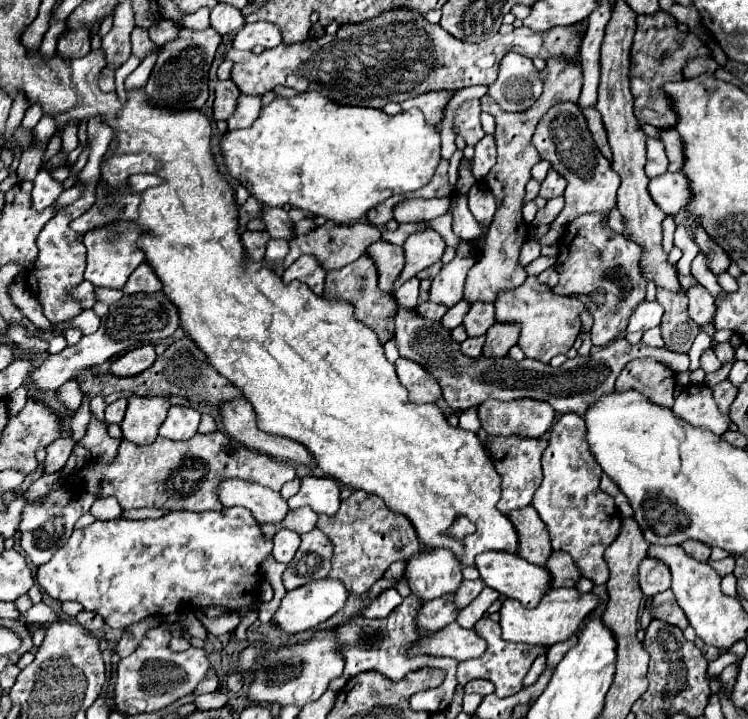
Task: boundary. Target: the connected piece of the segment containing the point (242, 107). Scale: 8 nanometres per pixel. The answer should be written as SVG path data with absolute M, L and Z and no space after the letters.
M241 94L239 100L237 100L237 106L235 106L235 112L227 120L229 128L235 130L235 128L251 126L257 120L259 110L261 110L261 100L257 96L245 96L245 94Z

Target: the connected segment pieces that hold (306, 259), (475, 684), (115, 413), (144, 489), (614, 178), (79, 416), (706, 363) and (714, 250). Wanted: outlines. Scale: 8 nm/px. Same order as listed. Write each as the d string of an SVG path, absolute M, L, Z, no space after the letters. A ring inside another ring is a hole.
M301 256L297 262L293 262L283 272L283 282L299 280L307 284L315 294L323 294L323 282L325 282L325 270L315 262L313 256Z
M471 680L469 684L465 684L465 692L467 694L477 692L481 696L487 696L487 694L493 694L495 692L495 686L489 680Z
M119 398L113 404L109 404L107 410L105 410L107 424L121 424L123 416L125 416L125 410L127 410L127 398Z
M197 434L185 442L173 442L157 436L149 446L137 446L123 440L119 446L119 456L115 462L101 466L91 462L91 468L85 468L79 474L87 474L91 480L91 492L95 496L117 496L123 510L129 508L161 508L161 510L221 510L217 498L217 484L229 478L257 478L261 486L271 490L281 490L285 482L295 478L295 468L287 462L275 462L275 458L237 446L227 434ZM195 470L195 472L193 472ZM197 470L201 478L197 480Z
M557 102L537 124L533 134L533 144L543 160L551 162L553 170L557 170L567 180L565 190L565 208L551 222L551 230L541 238L541 244L557 244L563 236L565 228L581 214L601 212L609 214L609 210L617 204L617 188L619 176L613 172L607 158L593 144L591 132L587 128L587 120L581 108L575 102Z
M83 396L83 406L81 410L71 418L69 422L69 428L71 428L71 436L77 440L81 440L81 436L85 434L85 428L89 426L89 420L91 420L91 414L89 414L90 398Z
M705 350L705 352L701 354L701 368L705 370L705 374L711 374L711 372L715 372L715 370L721 368L721 362L719 362L719 358L715 356L713 350Z
M697 226L695 232L697 232L695 242L699 244L701 252L707 256L707 266L709 266L709 270L711 270L715 276L727 272L727 268L729 268L729 264L731 264L729 256L727 256L725 252L721 252L721 248L719 248L709 236L705 236L705 230L703 230L701 226Z

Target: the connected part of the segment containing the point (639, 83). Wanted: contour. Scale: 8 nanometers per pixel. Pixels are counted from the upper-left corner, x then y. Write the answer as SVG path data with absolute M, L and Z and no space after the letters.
M659 10L655 14L637 16L637 32L631 46L631 70L629 84L633 94L633 110L639 124L651 124L655 128L673 128L677 122L677 114L671 108L671 102L665 94L661 94L661 84L669 80L683 80L683 66L693 56L709 56L705 44L693 32L677 30L677 22L667 12Z

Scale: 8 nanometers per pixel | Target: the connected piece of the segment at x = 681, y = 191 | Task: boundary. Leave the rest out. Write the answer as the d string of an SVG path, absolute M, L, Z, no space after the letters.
M665 172L649 182L649 194L663 212L675 216L681 210L685 210L691 198L689 180L681 172Z

